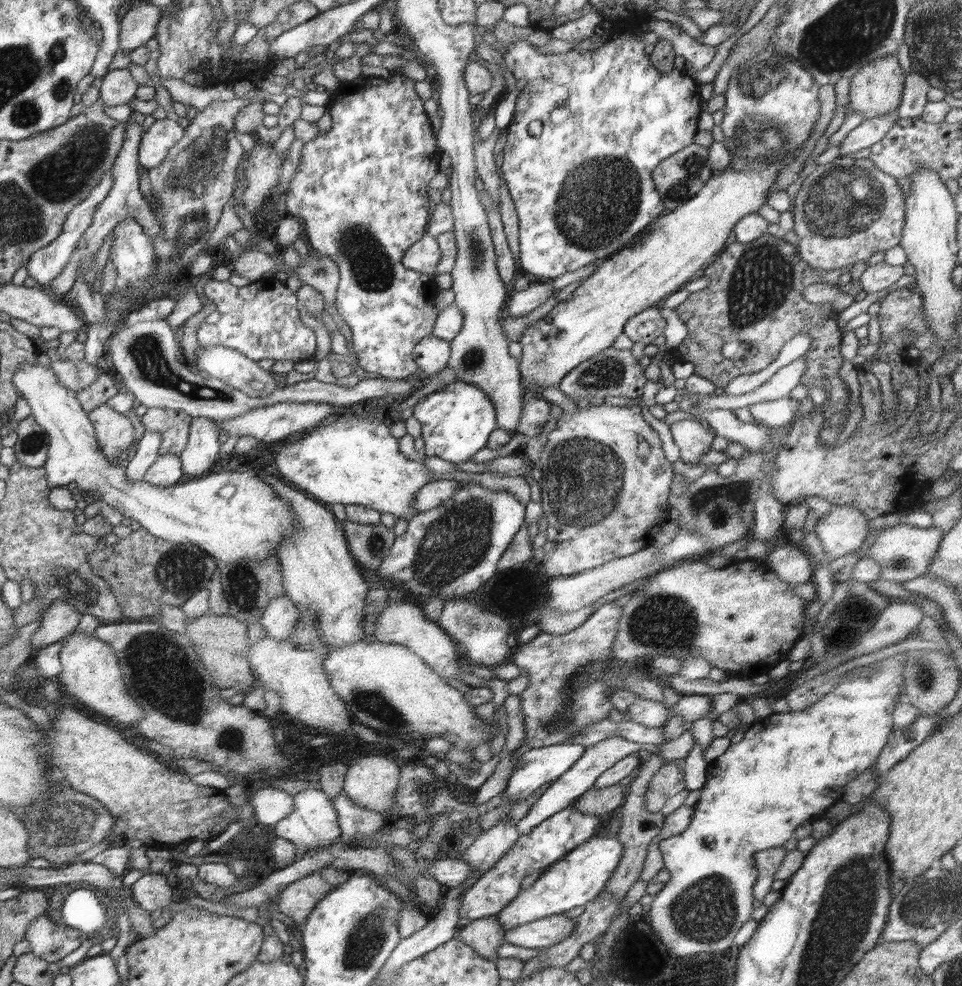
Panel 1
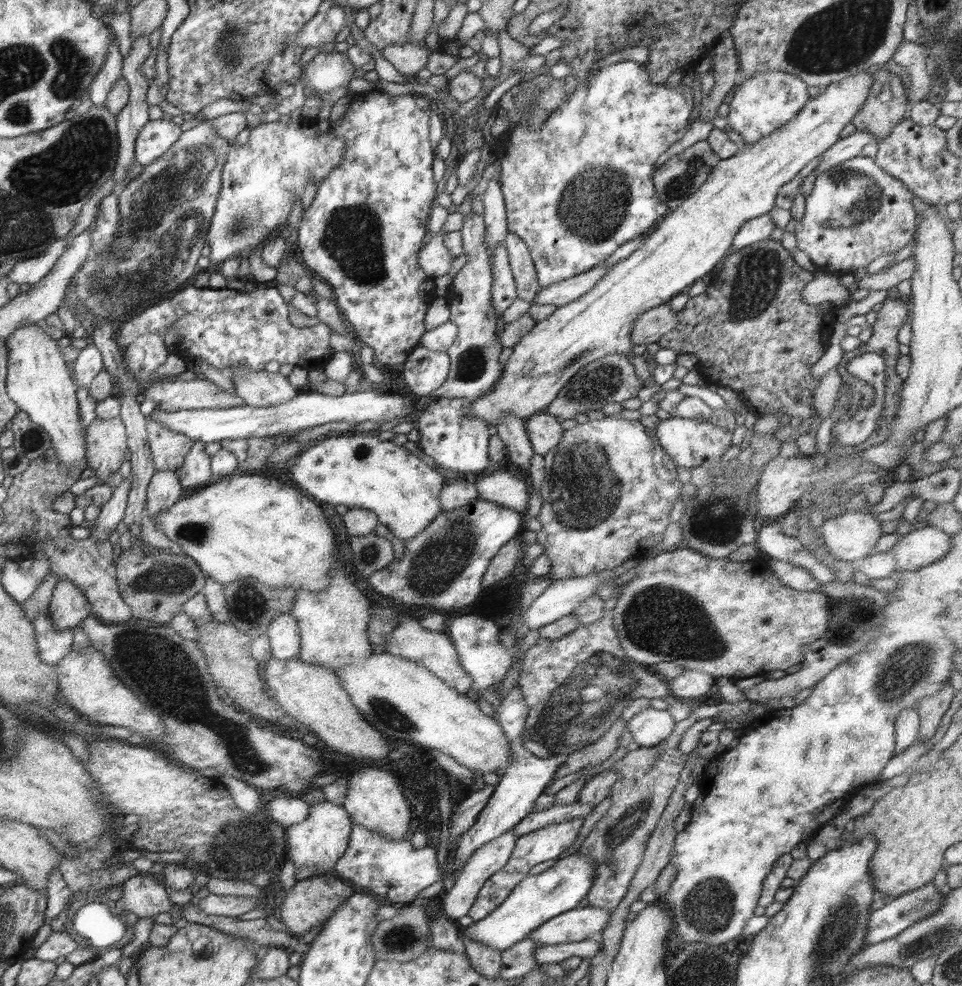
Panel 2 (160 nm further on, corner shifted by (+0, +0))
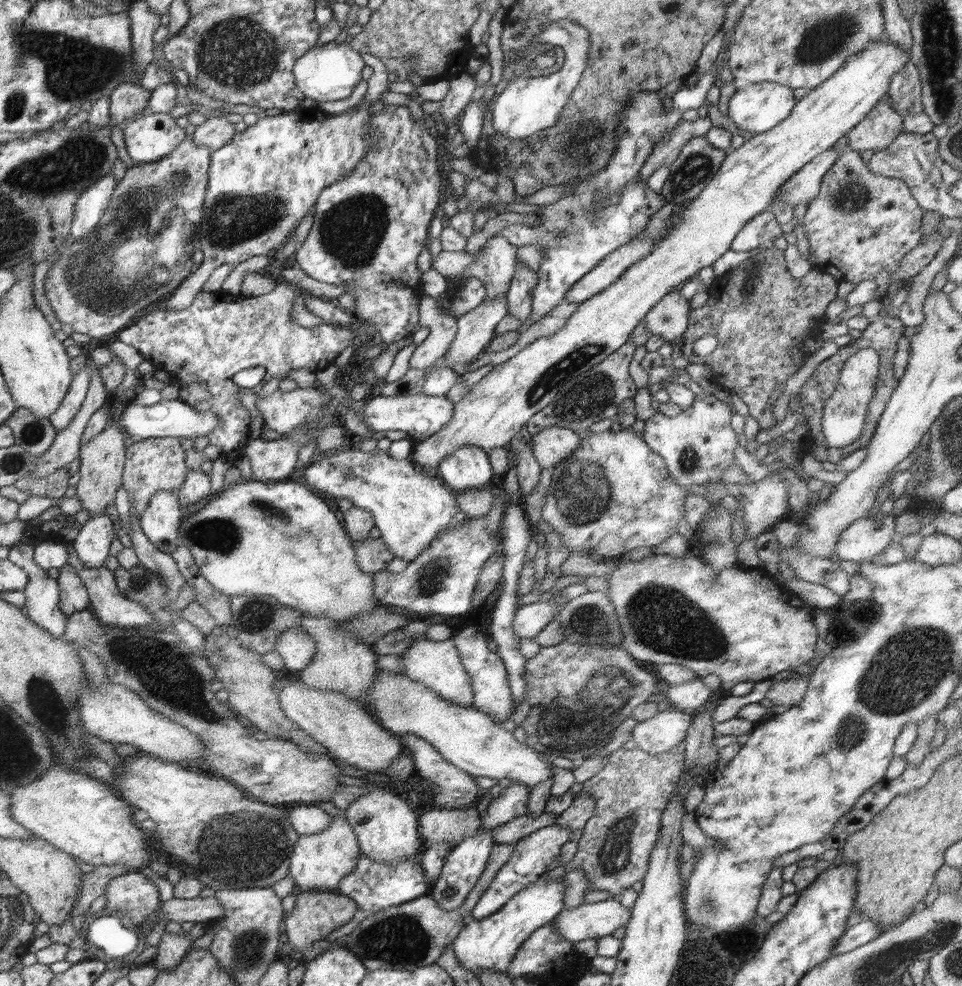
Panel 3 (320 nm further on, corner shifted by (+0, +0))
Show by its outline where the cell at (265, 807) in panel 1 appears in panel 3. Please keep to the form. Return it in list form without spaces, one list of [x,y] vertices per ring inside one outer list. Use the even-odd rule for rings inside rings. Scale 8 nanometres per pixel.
[[[303,803],[290,806],[290,818],[294,830],[299,835],[318,834],[323,832],[333,822],[333,816],[319,807],[319,805],[306,805]]]

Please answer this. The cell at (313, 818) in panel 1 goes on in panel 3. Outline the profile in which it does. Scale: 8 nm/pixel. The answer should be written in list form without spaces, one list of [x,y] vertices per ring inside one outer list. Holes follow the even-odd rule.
[[[336,815],[323,832],[299,835],[290,860],[290,877],[294,878],[297,891],[338,891],[342,879],[354,873],[360,855],[361,847],[353,826],[347,819]]]

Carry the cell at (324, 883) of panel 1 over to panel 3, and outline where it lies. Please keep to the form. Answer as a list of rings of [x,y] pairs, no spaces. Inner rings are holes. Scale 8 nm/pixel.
[[[296,891],[296,904],[284,922],[284,934],[291,944],[291,956],[300,954],[314,942],[326,939],[330,933],[348,924],[358,910],[358,904],[352,899],[338,894],[337,891]]]

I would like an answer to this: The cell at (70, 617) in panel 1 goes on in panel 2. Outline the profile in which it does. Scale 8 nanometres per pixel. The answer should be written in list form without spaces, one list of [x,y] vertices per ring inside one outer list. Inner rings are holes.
[[[60,579],[53,588],[48,614],[60,630],[76,629],[88,615],[91,604],[74,581]]]

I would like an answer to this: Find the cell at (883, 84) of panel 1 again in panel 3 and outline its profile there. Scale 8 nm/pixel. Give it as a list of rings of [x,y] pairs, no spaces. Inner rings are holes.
[[[887,94],[862,122],[846,135],[848,147],[861,153],[864,150],[886,150],[894,139],[902,133],[903,117],[893,109]]]

